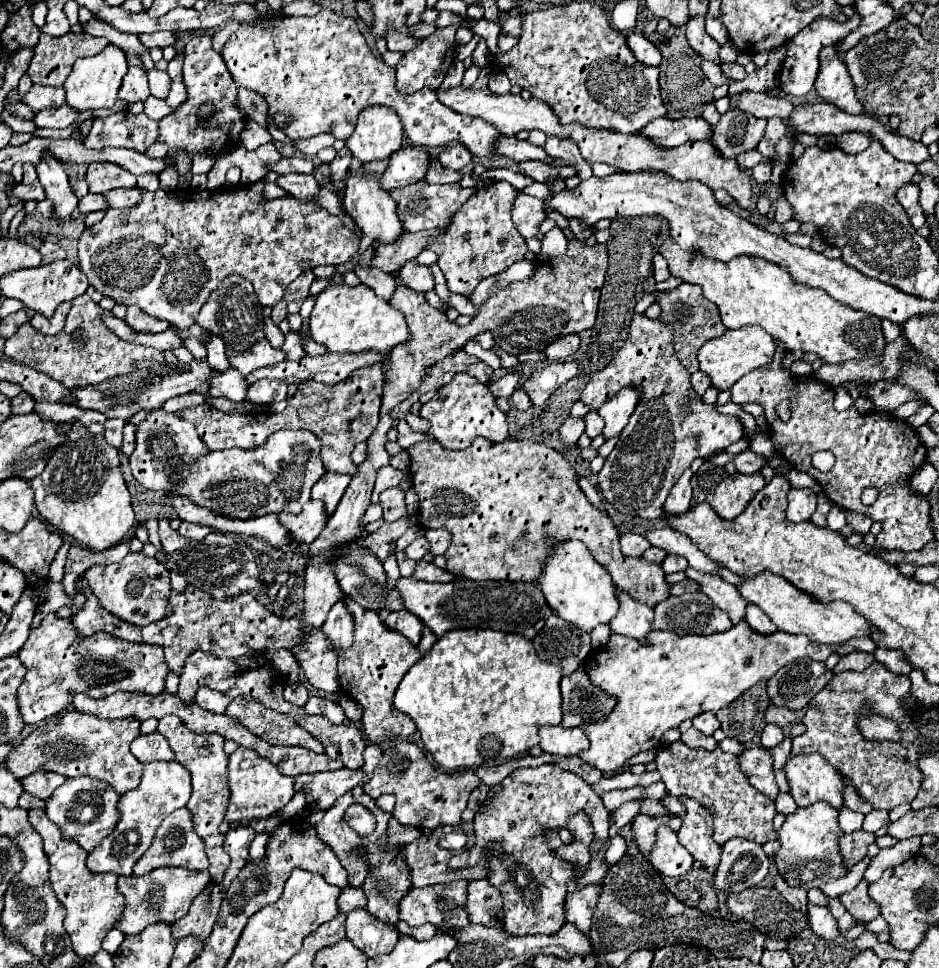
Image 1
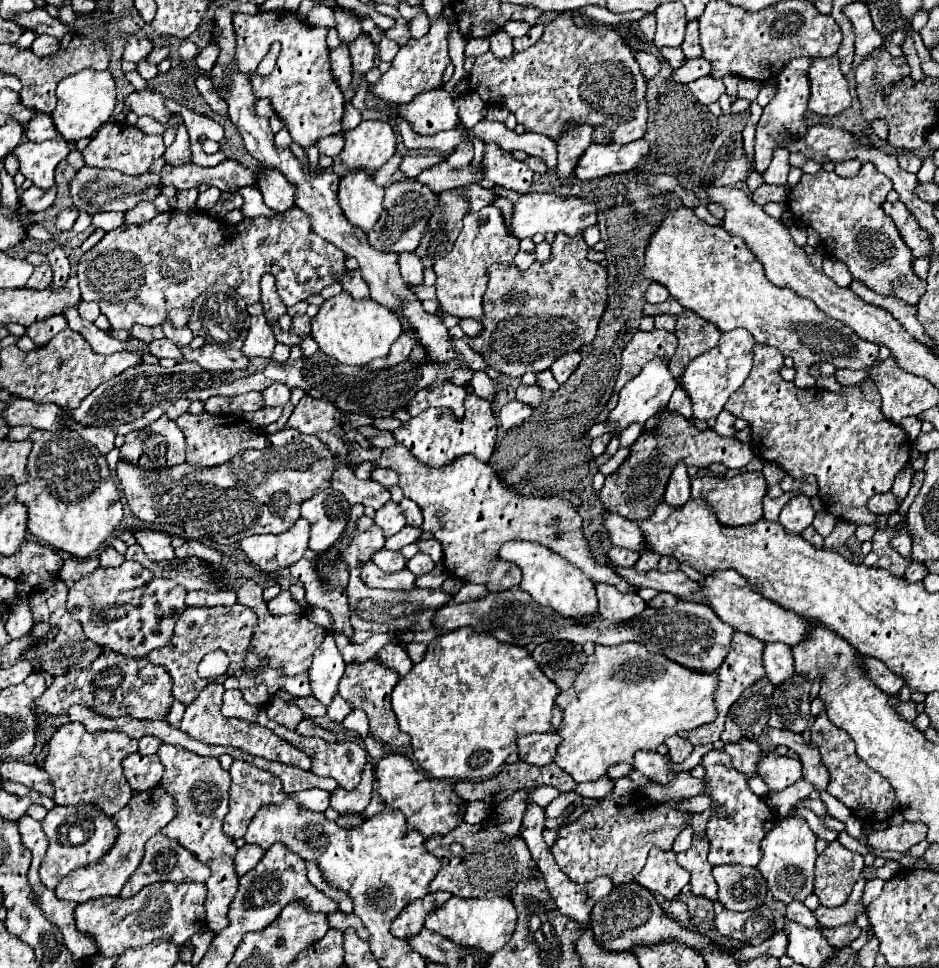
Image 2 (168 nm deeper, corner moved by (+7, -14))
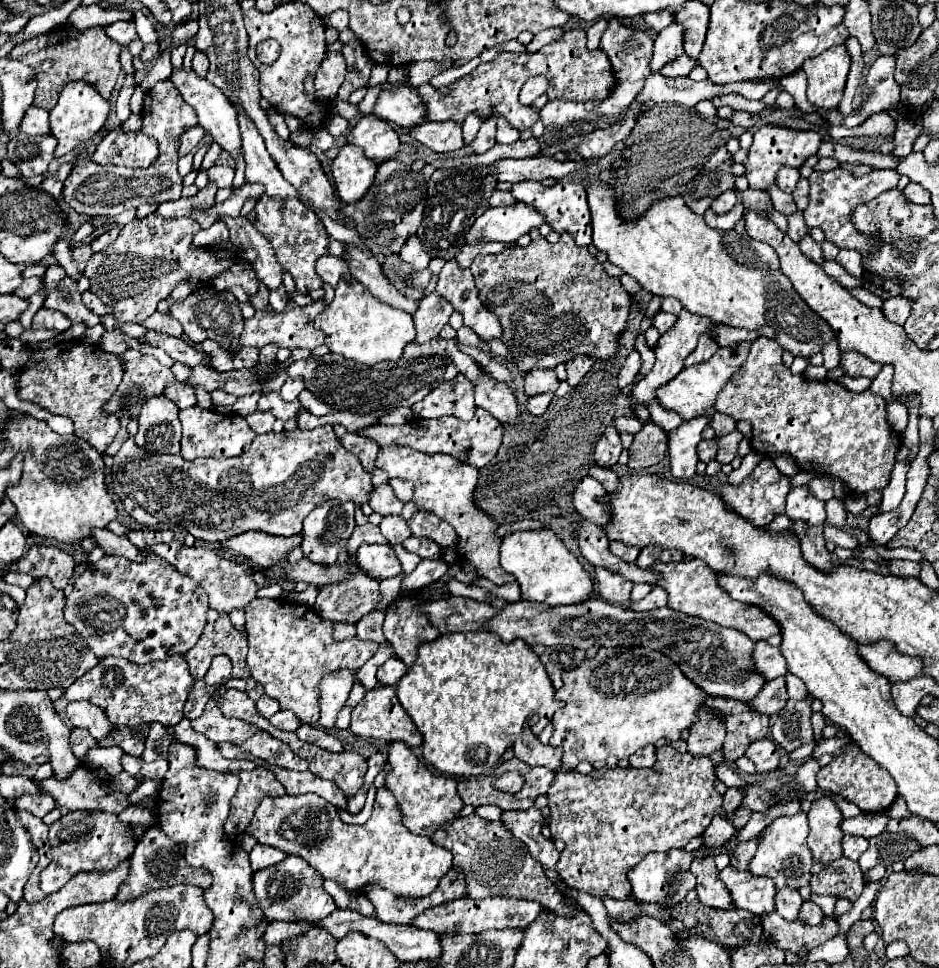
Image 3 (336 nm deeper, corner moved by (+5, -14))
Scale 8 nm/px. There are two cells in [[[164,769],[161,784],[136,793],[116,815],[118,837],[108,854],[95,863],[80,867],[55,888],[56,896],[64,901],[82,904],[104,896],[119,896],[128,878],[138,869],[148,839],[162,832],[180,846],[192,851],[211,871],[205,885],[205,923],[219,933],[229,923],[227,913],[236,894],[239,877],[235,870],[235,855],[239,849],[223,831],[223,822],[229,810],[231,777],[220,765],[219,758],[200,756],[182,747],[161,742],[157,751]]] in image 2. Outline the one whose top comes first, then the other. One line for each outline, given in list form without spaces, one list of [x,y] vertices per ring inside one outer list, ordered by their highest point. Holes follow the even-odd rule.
[[[161,742],[157,751],[164,769],[161,786],[177,802],[176,817],[161,829],[163,835],[174,839],[180,846],[192,851],[211,871],[205,885],[205,923],[219,933],[229,923],[227,913],[236,894],[239,877],[235,870],[235,855],[239,849],[223,831],[223,822],[229,810],[231,777],[220,765],[219,758],[200,756],[182,747]]]
[[[159,784],[157,787],[136,793],[116,815],[118,837],[109,849],[108,854],[95,863],[89,863],[86,867],[80,867],[67,877],[55,888],[56,896],[64,901],[82,904],[92,899],[104,898],[104,896],[119,896],[128,878],[138,869],[145,852],[145,843],[148,839],[161,832],[161,829],[176,817],[177,802],[173,795]]]

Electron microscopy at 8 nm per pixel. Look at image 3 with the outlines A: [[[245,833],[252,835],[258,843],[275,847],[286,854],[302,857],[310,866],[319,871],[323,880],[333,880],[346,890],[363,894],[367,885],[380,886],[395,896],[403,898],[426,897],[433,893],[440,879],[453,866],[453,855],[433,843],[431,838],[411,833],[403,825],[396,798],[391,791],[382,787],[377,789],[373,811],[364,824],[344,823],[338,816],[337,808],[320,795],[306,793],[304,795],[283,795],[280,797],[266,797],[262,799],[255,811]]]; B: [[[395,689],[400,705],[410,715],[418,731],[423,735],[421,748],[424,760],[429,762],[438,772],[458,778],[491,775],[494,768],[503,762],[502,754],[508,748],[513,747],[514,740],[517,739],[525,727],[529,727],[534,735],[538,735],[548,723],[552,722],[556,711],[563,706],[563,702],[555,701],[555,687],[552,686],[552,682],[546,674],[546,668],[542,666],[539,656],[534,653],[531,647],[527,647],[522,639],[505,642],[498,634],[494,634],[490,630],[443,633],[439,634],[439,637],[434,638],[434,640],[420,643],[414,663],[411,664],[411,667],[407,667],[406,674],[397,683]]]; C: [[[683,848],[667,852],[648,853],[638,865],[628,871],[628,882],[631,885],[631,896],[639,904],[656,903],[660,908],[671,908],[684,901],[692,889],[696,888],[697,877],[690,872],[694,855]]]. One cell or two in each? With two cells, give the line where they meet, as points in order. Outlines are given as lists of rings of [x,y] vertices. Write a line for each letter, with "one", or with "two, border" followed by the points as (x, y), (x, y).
A: one
B: one
C: one

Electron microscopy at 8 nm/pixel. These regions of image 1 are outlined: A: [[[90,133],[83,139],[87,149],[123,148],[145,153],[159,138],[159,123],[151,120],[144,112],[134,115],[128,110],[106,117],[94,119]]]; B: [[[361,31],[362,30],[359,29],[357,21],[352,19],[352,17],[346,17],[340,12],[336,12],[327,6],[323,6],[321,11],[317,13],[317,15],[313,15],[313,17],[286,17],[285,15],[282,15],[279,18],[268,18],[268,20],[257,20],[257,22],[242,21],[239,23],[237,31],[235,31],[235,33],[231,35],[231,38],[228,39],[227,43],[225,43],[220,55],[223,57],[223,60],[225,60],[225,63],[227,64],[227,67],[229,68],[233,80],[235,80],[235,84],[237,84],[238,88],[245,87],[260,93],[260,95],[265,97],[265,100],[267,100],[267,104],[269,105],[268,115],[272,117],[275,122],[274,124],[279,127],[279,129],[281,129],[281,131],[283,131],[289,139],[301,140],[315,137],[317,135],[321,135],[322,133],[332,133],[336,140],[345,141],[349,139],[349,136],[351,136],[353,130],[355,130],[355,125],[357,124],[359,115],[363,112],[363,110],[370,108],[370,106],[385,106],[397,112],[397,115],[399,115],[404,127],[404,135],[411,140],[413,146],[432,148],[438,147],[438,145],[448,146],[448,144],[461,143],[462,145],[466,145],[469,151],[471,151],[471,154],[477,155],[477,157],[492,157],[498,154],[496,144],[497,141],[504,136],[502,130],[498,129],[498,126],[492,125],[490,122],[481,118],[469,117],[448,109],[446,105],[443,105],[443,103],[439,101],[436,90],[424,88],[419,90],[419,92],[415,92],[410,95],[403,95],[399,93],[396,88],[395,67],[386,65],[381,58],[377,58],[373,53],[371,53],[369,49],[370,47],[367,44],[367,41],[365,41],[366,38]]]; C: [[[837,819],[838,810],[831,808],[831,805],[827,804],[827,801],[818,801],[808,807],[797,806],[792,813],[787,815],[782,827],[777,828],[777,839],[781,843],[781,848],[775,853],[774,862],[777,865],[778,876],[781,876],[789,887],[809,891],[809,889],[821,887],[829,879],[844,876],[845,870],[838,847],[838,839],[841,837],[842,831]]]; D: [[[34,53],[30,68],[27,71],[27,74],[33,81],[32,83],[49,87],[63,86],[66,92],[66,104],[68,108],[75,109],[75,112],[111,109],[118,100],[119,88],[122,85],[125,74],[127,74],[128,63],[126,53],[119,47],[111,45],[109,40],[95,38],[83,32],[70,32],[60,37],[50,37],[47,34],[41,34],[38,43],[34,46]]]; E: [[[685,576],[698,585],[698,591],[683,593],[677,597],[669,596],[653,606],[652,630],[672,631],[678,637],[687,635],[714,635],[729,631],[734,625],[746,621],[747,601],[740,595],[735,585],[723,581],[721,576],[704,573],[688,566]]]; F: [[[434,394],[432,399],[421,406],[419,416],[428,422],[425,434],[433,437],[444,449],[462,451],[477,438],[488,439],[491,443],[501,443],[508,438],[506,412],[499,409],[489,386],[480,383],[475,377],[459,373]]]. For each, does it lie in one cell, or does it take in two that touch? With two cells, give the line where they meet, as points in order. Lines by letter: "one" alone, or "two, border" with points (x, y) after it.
A: one
B: one
C: one
D: two, border (109, 45), (106, 45), (96, 54), (81, 56), (72, 65), (63, 85)
E: two, border (698, 590), (712, 600), (727, 615), (733, 626)
F: one

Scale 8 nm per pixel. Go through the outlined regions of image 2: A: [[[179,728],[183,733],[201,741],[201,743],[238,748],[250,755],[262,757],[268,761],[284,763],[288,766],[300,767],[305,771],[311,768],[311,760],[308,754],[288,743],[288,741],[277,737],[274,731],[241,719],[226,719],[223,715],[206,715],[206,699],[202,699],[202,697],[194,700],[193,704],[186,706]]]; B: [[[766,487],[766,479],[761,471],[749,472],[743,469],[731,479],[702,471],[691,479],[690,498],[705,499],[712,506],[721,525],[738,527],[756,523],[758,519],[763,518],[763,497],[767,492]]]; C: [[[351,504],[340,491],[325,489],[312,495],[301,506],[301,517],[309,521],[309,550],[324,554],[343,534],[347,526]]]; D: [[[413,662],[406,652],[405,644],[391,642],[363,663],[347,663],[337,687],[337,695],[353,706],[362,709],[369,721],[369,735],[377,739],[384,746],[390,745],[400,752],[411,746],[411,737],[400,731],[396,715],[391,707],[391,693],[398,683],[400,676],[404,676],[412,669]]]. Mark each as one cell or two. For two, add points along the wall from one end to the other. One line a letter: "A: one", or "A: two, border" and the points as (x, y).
A: one
B: one
C: one
D: two, border (375, 655), (387, 665), (400, 675)

